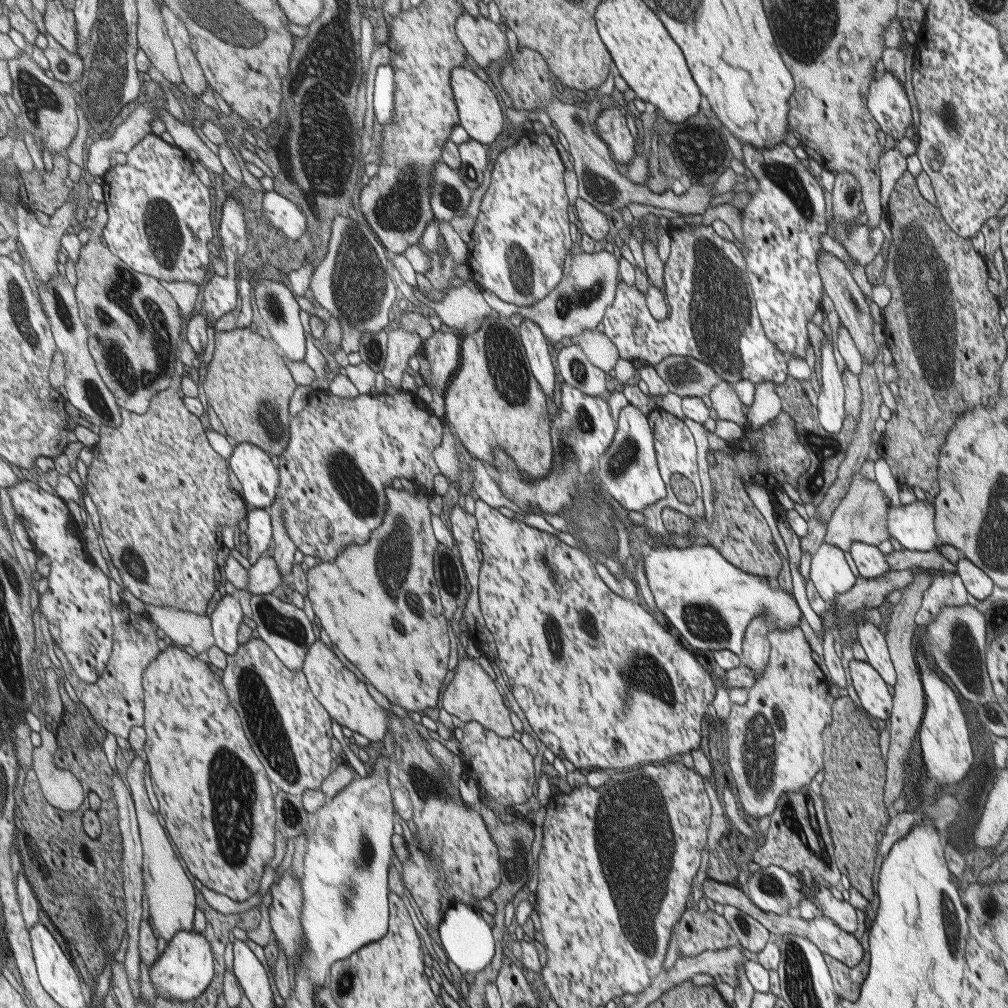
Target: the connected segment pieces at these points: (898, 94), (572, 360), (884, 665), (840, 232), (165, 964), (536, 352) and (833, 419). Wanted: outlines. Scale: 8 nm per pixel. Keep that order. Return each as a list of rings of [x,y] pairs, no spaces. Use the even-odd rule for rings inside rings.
[[[889,74],[872,80],[867,97],[868,112],[885,135],[901,140],[905,128],[911,124],[909,104],[899,82]]]
[[[580,346],[562,347],[556,355],[556,362],[563,383],[589,396],[598,397],[605,392],[605,374],[590,363]]]
[[[865,621],[859,622],[855,631],[856,641],[866,654],[866,663],[874,667],[886,683],[893,685],[896,674],[887,652],[882,629]]]
[[[833,173],[834,181],[832,191],[832,225],[833,232],[831,238],[846,250],[849,258],[857,262],[859,266],[867,266],[878,254],[880,254],[881,245],[885,242],[881,230],[877,227],[867,228],[864,222],[857,224],[854,218],[862,215],[861,200],[862,193],[860,192],[859,183],[854,179],[854,176],[849,173]]]
[[[180,930],[175,938],[163,944],[160,958],[150,966],[150,975],[156,991],[163,999],[178,1001],[177,1006],[187,1006],[199,998],[215,978],[215,958],[209,940],[194,930]]]
[[[529,318],[524,319],[519,327],[521,340],[525,347],[533,376],[541,383],[547,396],[552,398],[557,388],[554,356],[549,349],[549,340],[539,323]]]
[[[826,338],[821,341],[820,353],[821,385],[816,397],[817,418],[825,432],[836,434],[842,428],[846,417],[843,382],[841,382],[841,373],[837,370],[838,363],[833,357],[831,341]]]

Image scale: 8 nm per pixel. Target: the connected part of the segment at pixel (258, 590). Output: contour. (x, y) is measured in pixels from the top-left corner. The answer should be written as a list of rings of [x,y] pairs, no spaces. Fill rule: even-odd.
[[[263,555],[256,561],[255,565],[249,568],[248,592],[253,595],[279,594],[282,584],[287,582],[281,576],[281,570],[277,566],[278,562],[268,555]]]

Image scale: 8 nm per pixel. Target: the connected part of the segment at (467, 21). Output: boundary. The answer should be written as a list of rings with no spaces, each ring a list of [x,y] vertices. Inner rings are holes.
[[[466,9],[463,10],[463,14],[457,18],[456,33],[468,54],[481,68],[495,61],[513,61],[507,34],[486,16],[473,16]]]

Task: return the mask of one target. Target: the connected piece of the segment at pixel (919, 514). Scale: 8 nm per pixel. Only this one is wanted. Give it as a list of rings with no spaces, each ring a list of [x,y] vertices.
[[[931,500],[910,504],[888,505],[887,528],[893,538],[912,551],[936,550],[938,536],[934,527],[935,509]]]

